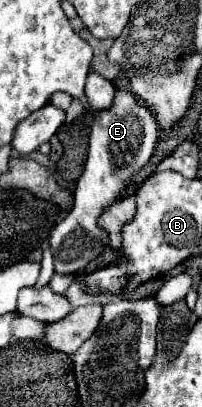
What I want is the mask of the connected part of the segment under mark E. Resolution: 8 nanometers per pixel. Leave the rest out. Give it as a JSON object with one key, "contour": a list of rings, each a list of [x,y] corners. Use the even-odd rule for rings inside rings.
{"contour":[[[116,89],[112,105],[94,113],[88,159],[74,191],[74,207],[56,223],[48,237],[56,273],[78,273],[108,247],[106,233],[98,227],[96,217],[102,215],[108,205],[120,199],[120,193],[128,181],[152,157],[158,133],[158,121],[154,113],[132,91],[126,89]]]}

